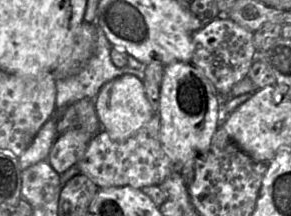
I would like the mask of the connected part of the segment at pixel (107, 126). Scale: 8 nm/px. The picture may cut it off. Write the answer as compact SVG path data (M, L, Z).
M125 74L104 84L94 99L96 113L102 128L111 139L123 142L147 124L155 114L145 92L143 81Z

